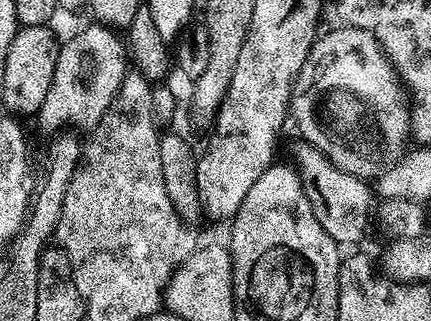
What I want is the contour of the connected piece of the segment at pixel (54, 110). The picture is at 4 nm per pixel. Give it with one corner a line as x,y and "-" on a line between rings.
94,21
88,22
88,27
83,27
76,33
72,39
62,40
59,48
59,56
57,57
57,69
53,69
53,82
49,84
49,93
45,93
45,101
41,105
41,109
37,112
38,119
40,118
44,125
48,127
49,132
55,133
62,128
66,128
68,125
74,125
79,129
90,129
97,125
97,121
101,121
101,117
105,117
105,113
109,109
109,105
117,97
119,90
123,88
123,82
125,81
129,72
129,50
125,42
124,36
120,34
114,27
104,27
102,23

